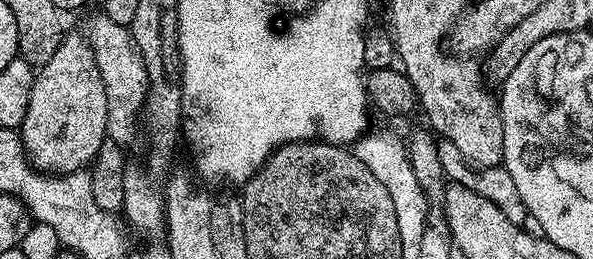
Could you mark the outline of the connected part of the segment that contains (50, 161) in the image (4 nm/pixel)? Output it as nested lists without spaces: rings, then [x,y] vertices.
[[[66,34],[58,48],[46,63],[40,64],[33,76],[31,101],[27,101],[27,113],[23,117],[19,134],[25,153],[34,167],[46,173],[64,173],[88,168],[99,153],[99,145],[107,138],[107,93],[103,93],[103,77],[99,65],[95,65],[95,53],[84,34]]]

